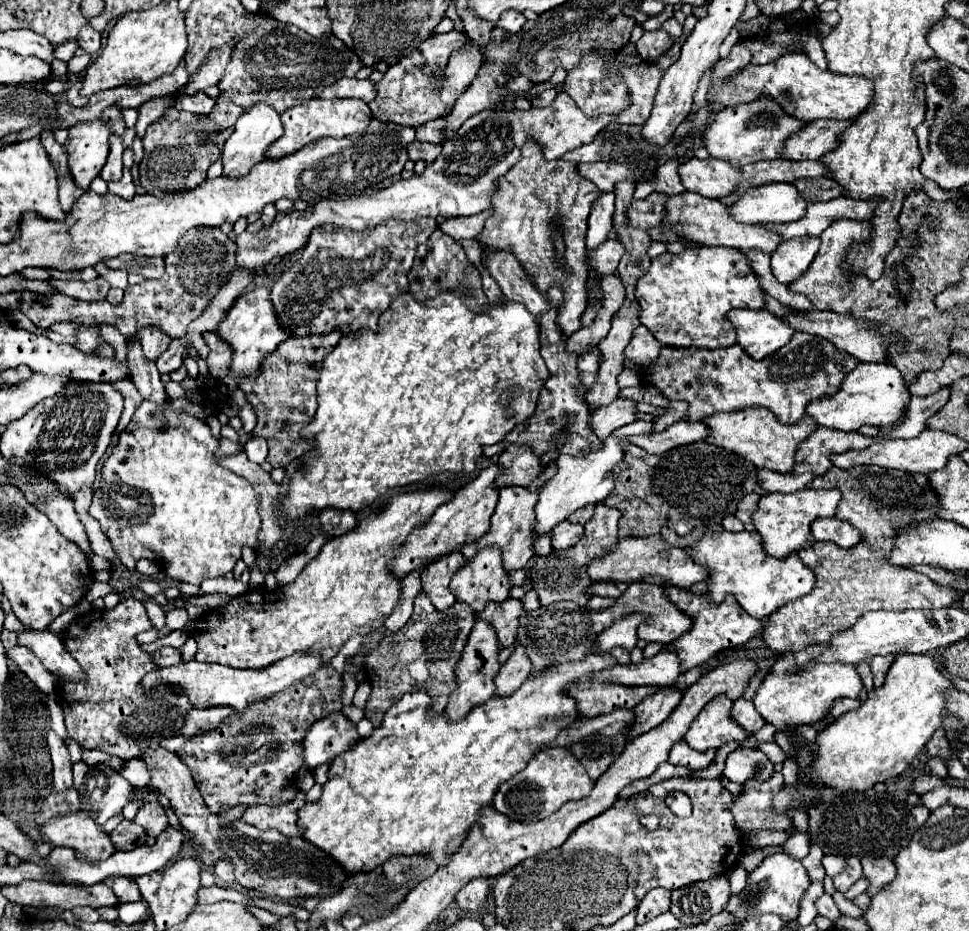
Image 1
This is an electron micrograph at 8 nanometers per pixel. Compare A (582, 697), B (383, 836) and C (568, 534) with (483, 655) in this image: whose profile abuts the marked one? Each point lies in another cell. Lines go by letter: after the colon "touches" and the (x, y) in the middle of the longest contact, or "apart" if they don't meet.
A: apart
B: touches (467, 713)
C: apart

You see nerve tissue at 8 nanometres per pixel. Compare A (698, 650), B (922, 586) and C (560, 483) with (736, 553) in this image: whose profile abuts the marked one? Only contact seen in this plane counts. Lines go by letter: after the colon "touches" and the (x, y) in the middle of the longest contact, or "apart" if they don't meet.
A: touches (737, 602)
B: touches (804, 594)
C: apart

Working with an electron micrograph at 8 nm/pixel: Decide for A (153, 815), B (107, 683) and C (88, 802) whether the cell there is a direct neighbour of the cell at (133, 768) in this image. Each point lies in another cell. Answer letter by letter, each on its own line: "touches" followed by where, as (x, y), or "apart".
A: apart
B: touches (131, 758)
C: touches (124, 778)

